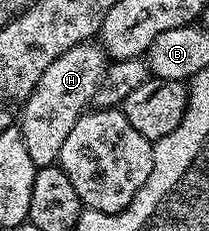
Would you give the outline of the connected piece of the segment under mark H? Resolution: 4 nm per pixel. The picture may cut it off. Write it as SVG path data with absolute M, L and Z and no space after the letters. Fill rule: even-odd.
M88 41L73 45L42 73L31 96L22 106L21 118L17 123L25 150L36 169L58 164L65 137L69 136L73 125L92 106L99 83L107 72L108 62L109 56L102 46L98 42Z

